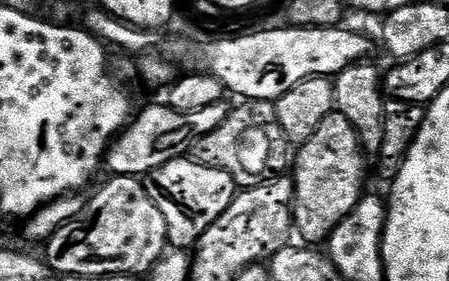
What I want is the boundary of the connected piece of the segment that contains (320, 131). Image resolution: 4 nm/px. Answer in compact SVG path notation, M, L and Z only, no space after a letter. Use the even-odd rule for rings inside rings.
M336 109L329 117L325 117L325 121L321 121L321 125L317 125L317 133L301 144L293 159L294 230L303 238L300 240L311 245L323 245L330 240L337 225L349 217L351 210L365 194L363 178L367 175L367 162L368 156L349 117Z

